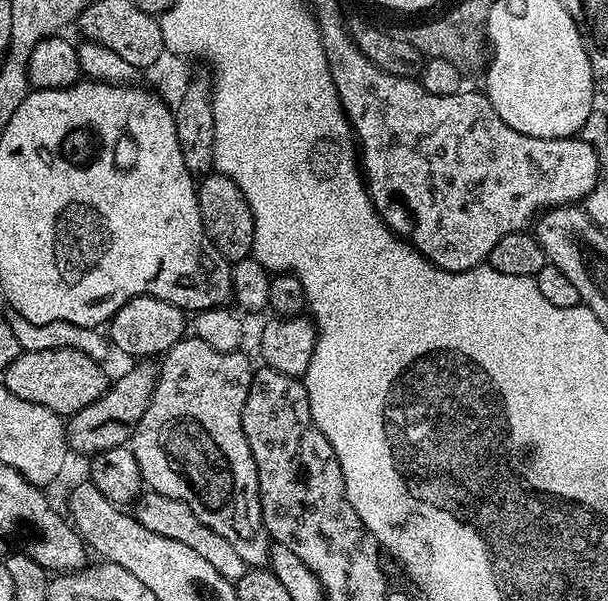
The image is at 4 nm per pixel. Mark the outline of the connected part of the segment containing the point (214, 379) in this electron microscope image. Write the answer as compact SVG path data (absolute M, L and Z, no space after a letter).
M187 335L163 354L157 368L159 378L151 402L129 442L144 486L152 493L185 503L185 507L205 523L205 527L213 527L221 539L226 539L234 547L247 566L266 566L267 552L273 542L263 526L257 463L253 459L253 451L249 451L249 439L245 439L243 430L243 408L251 390L253 364L243 351L213 351L209 343L201 343L201 339Z

